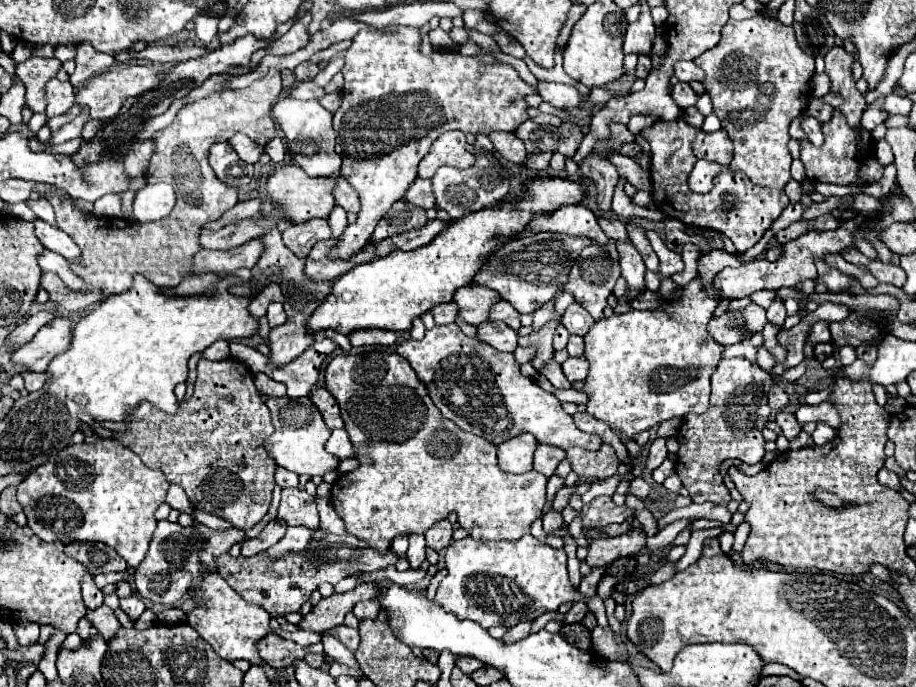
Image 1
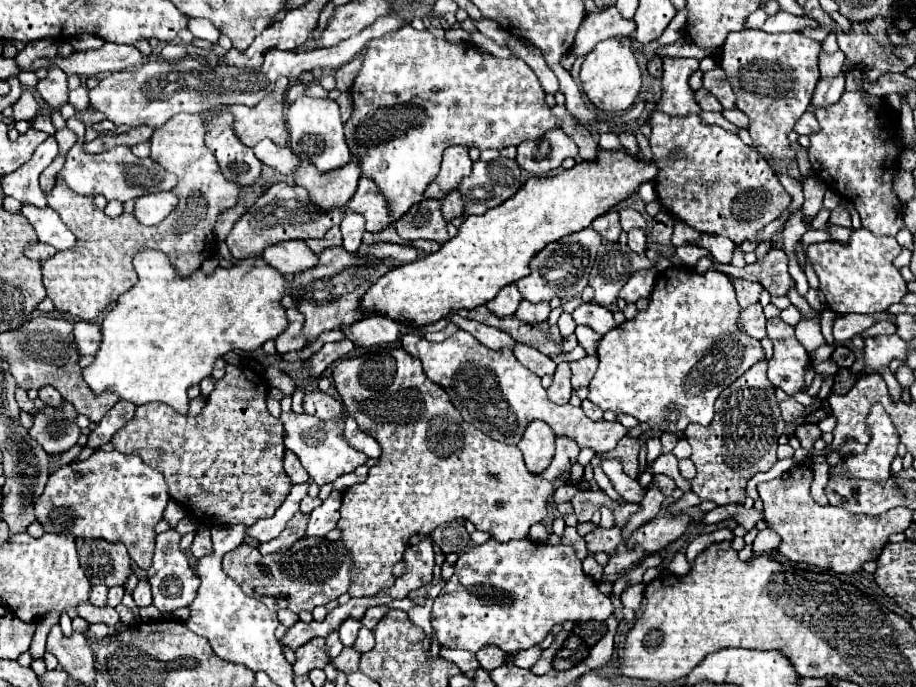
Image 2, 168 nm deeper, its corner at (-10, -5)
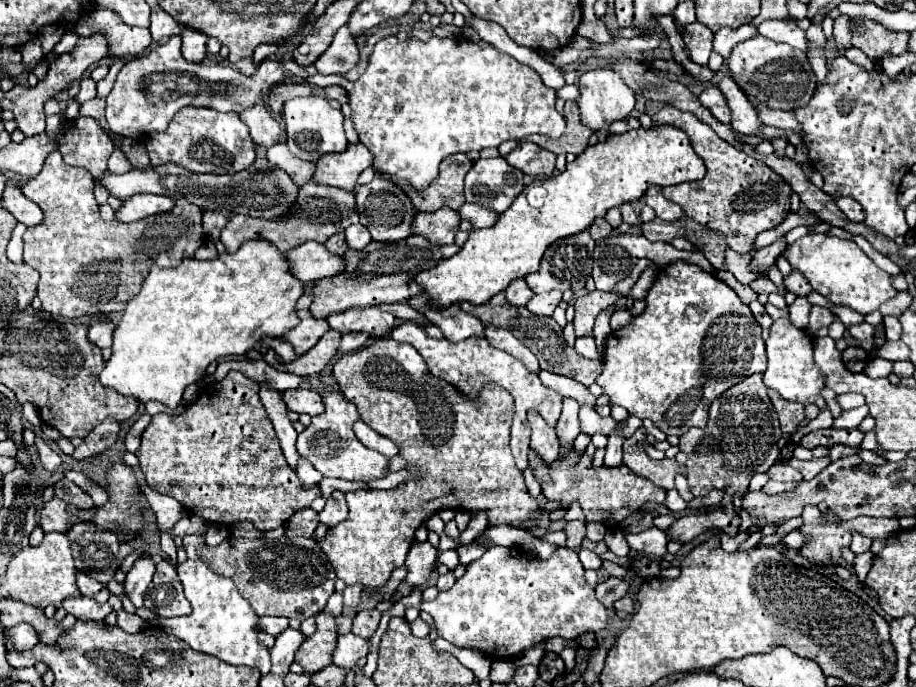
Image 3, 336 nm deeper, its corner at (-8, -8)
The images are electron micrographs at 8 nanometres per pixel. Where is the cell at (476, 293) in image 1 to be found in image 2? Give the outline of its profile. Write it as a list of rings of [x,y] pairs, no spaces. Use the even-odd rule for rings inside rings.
[[[506,285],[498,291],[498,295],[494,299],[490,299],[486,303],[486,307],[496,315],[496,317],[506,317],[506,315],[514,315],[514,311],[518,309],[518,303],[522,301],[516,285]]]

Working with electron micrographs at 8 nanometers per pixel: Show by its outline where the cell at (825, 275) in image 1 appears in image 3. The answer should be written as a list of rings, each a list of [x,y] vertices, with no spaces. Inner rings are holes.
[[[810,234],[794,244],[790,244],[782,256],[790,262],[794,270],[798,270],[814,288],[814,292],[826,296],[834,304],[846,304],[856,312],[870,314],[878,310],[878,306],[896,296],[892,286],[892,278],[880,270],[854,242],[840,240],[830,234]]]

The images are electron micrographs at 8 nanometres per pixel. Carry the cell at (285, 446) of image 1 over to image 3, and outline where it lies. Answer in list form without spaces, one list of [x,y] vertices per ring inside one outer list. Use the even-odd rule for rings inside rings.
[[[336,390],[336,392],[328,392],[328,396],[324,394],[324,414],[314,416],[312,424],[298,434],[298,454],[308,458],[312,462],[312,466],[322,472],[322,476],[330,476],[330,478],[344,478],[344,480],[376,480],[376,478],[384,478],[388,474],[388,462],[390,458],[380,456],[380,452],[364,448],[364,444],[360,444],[360,440],[356,440],[354,432],[352,432],[352,424],[356,420],[360,420],[356,406],[346,400],[346,396]]]

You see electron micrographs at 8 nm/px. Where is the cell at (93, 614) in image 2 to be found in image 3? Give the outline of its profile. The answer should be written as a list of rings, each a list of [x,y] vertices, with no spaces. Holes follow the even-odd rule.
[[[72,596],[72,598],[64,600],[62,608],[68,614],[76,616],[78,620],[94,620],[94,622],[104,620],[112,612],[110,604],[98,604],[96,600],[88,598],[88,596]]]

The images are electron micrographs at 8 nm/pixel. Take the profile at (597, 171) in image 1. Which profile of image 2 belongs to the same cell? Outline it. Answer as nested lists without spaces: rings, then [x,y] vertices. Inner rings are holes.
[[[554,107],[552,109],[552,113],[562,121],[562,129],[564,129],[564,133],[568,133],[574,141],[576,141],[576,145],[578,145],[578,149],[580,149],[580,157],[584,159],[584,161],[588,161],[588,163],[594,163],[596,161],[596,157],[598,157],[598,143],[590,137],[590,133],[582,127],[582,125],[574,125],[574,121],[572,121],[572,117],[570,117],[570,113],[566,111],[566,107]]]

